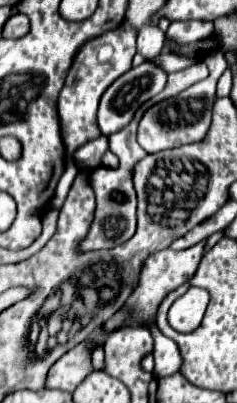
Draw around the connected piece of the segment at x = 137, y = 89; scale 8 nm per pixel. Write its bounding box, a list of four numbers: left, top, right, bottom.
[97,62,167,136]

